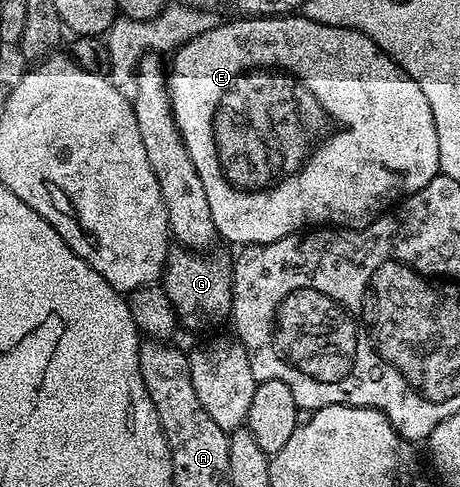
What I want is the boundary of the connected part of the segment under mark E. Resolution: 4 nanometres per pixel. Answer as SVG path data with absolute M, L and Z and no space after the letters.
M233 17L230 23L218 22L210 31L204 31L199 37L187 41L182 47L176 48L172 52L173 68L167 71L167 86L171 92L171 102L173 104L173 120L177 123L177 128L181 134L181 139L185 143L187 153L199 173L199 181L203 181L203 189L207 189L207 205L211 205L211 217L215 221L215 229L218 236L229 243L241 243L240 245L256 245L258 243L270 243L279 241L288 235L296 235L306 230L307 224L313 229L320 228L322 225L332 225L337 229L364 229L382 214L390 205L396 204L398 200L406 195L423 189L435 178L441 170L441 163L437 160L437 126L431 113L431 105L427 97L423 97L423 89L419 89L416 81L403 70L394 59L390 59L384 51L371 41L371 37L364 35L362 31L356 31L350 27L332 27L316 23L304 17Z

